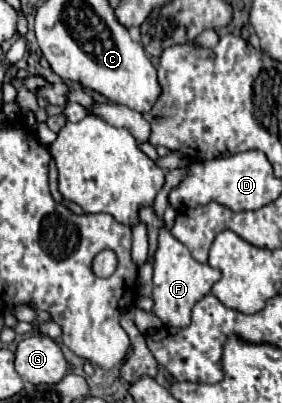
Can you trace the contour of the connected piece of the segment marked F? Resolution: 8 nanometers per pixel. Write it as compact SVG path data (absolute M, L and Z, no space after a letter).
M161 226L159 228L159 248L155 252L155 262L153 262L153 314L167 326L175 328L187 328L191 322L191 310L193 306L205 298L213 284L221 278L221 272L211 268L209 264L197 262L191 252L171 236L171 232Z

